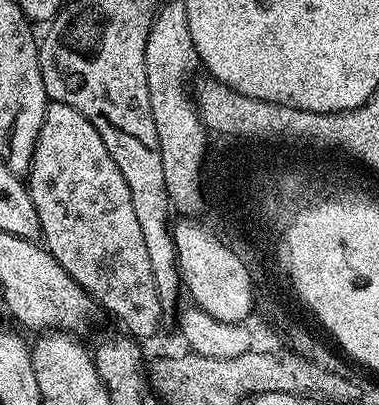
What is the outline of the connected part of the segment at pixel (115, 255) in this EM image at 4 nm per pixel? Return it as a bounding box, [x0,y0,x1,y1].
[27,102,163,340]

